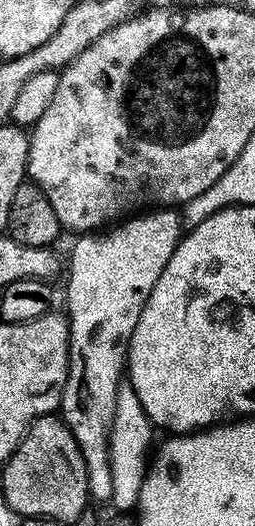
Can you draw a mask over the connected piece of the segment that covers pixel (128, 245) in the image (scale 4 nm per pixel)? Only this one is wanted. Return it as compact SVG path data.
M172 208L148 210L107 230L81 235L72 253L66 256L68 381L60 396L59 411L68 429L76 435L84 455L88 490L93 501L110 501L109 440L119 388L126 376L128 347L138 318L181 239L179 211Z

